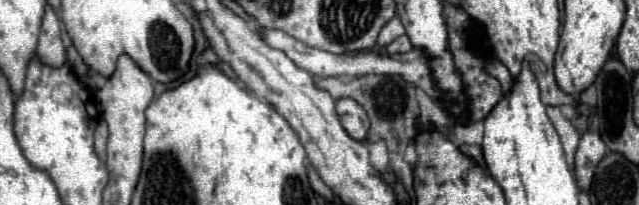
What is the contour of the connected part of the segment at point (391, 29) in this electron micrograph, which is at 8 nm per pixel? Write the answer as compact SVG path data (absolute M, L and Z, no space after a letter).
M389 21L383 29L381 29L381 33L379 33L379 39L377 39L377 45L381 47L381 49L385 49L391 41L395 41L397 37L401 37L405 33L405 27L403 27L403 23L393 23L393 21Z

